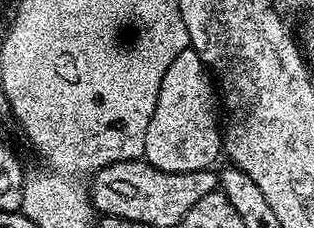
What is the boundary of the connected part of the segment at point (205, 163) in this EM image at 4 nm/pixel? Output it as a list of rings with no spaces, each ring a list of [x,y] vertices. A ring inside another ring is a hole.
[[[190,47],[175,55],[175,63],[171,63],[167,75],[163,75],[155,115],[151,115],[151,123],[147,123],[144,160],[164,173],[198,173],[200,169],[216,166],[217,156],[220,158],[222,153],[223,117],[219,112],[219,89],[214,74]]]

